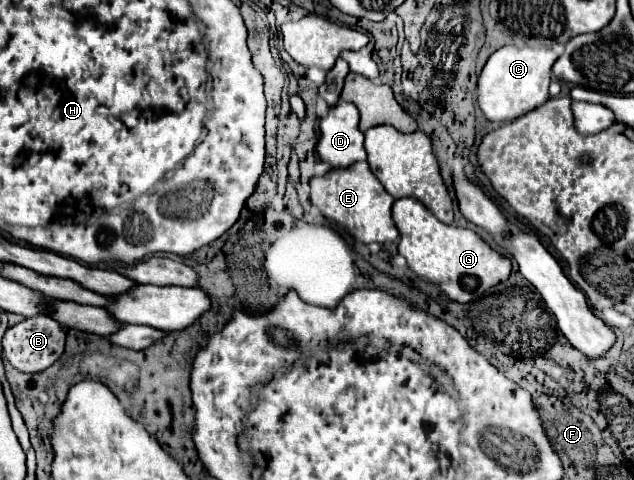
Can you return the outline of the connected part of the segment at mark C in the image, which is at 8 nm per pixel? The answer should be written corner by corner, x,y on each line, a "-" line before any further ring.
502,47
484,65
478,77
478,103
490,121
512,121
548,99
550,71
558,55
546,47

